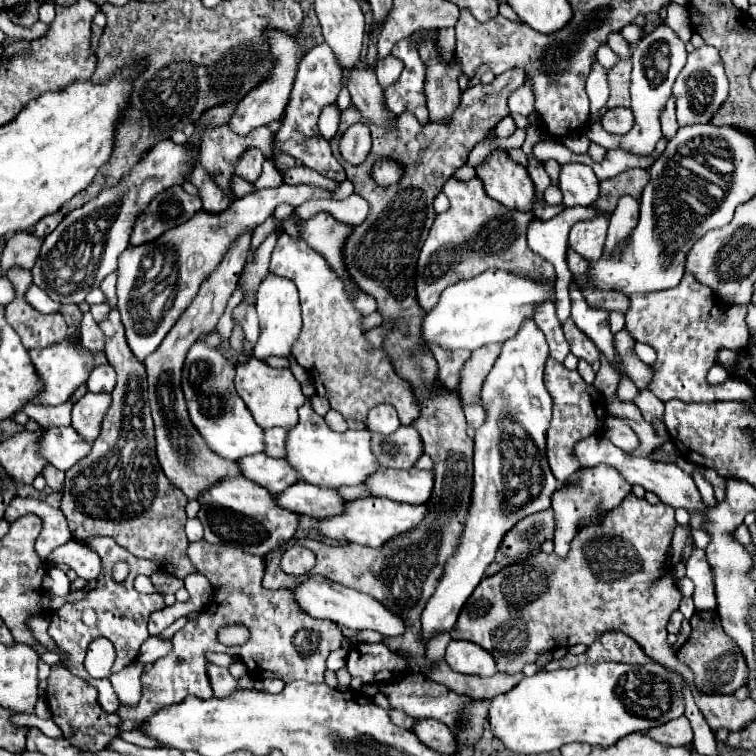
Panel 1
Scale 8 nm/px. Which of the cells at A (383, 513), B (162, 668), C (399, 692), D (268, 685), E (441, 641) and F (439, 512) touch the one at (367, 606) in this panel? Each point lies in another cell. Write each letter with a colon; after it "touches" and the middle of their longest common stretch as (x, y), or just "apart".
A: apart
B: touches (308, 613)
C: apart
D: apart
E: apart
F: touches (368, 595)

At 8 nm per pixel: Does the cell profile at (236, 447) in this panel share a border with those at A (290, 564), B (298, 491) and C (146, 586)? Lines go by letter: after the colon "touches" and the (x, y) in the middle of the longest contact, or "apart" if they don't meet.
A: apart
B: apart
C: apart

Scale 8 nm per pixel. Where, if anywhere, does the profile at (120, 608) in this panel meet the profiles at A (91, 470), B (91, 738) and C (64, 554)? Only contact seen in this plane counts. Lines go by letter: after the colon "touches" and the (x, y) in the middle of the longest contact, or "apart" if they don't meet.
A: touches (125, 548)
B: touches (92, 685)
C: touches (98, 555)

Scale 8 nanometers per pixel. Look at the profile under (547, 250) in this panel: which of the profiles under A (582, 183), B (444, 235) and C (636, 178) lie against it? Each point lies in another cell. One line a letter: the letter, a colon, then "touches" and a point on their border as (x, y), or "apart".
A: touches (577, 206)
B: touches (537, 253)
C: touches (599, 209)

